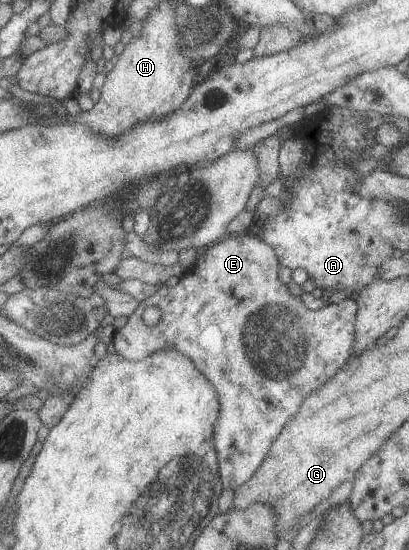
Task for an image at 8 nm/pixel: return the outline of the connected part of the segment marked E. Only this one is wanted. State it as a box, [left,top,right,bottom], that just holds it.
[113,234,357,490]

